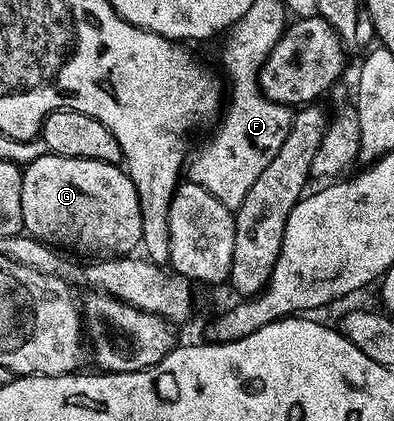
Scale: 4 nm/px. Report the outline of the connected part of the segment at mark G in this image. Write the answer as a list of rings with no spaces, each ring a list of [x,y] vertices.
[[[39,156],[23,165],[22,222],[24,232],[57,249],[89,252],[92,258],[127,257],[141,247],[142,210],[134,182],[123,167],[77,156]]]

